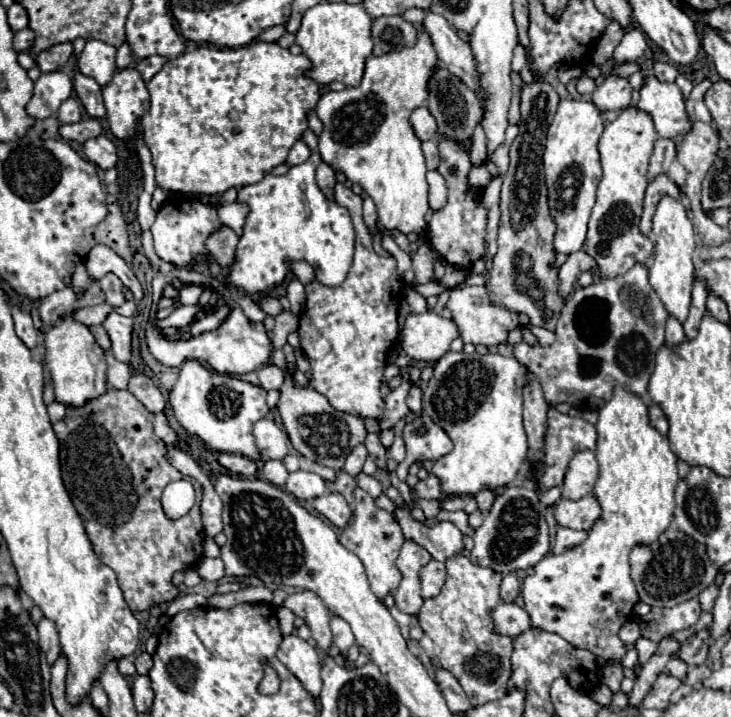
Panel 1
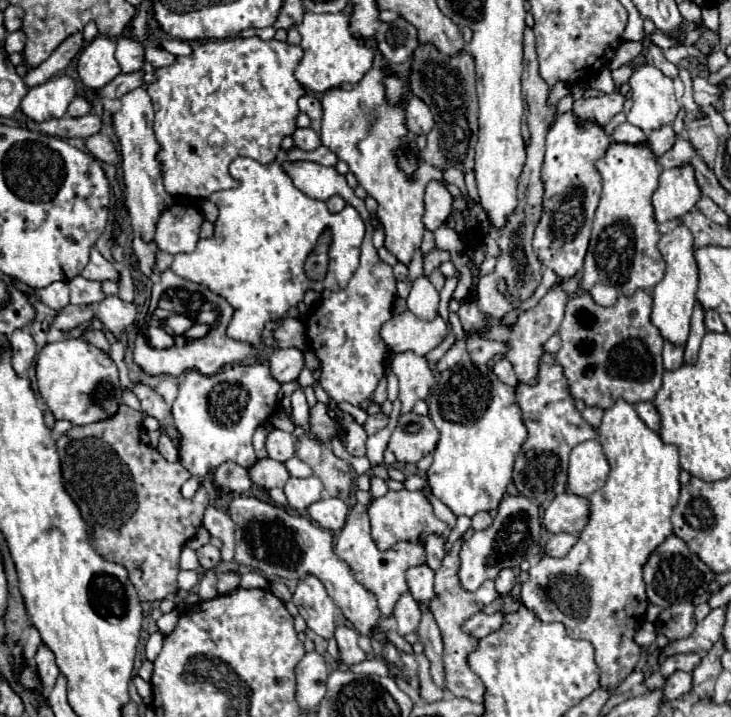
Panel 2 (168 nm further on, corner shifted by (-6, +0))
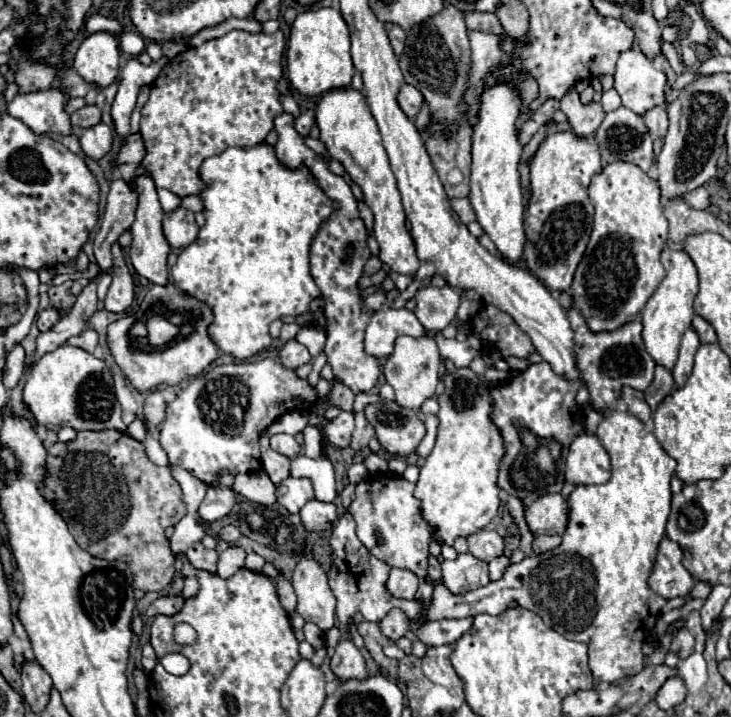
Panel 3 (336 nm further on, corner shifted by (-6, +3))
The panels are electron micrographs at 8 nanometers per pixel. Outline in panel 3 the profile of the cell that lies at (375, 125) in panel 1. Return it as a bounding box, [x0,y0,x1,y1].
[316,88,420,276]

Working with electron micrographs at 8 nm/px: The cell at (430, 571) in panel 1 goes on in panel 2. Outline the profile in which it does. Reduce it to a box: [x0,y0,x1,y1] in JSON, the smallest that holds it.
[406,565,436,601]

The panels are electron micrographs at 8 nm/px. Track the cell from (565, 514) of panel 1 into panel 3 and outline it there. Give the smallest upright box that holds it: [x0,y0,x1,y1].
[524,494,566,536]

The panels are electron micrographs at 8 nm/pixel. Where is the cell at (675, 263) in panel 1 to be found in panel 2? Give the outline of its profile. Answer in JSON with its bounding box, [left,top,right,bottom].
[652,221,698,345]

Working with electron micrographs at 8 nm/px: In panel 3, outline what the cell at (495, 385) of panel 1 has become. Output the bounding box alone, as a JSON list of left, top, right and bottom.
[414,368,502,546]

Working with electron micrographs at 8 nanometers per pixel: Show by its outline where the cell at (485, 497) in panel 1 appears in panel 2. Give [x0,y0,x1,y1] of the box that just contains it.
[472,511,492,531]

